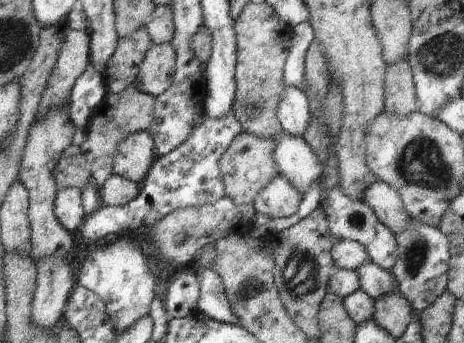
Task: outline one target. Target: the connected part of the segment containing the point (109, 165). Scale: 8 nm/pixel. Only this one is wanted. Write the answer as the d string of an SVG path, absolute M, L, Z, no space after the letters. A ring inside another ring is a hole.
M133 84L127 86L121 93L105 94L88 125L86 139L79 147L89 165L92 181L97 187L102 186L114 173L114 157L118 145L132 133L149 131L154 120L153 106L155 104L155 96L139 91Z

